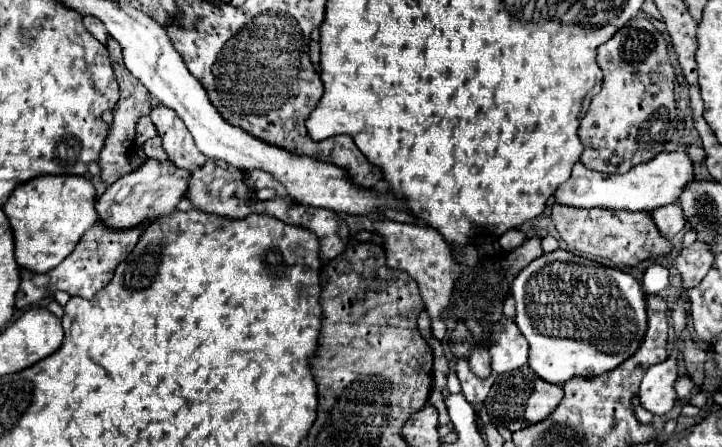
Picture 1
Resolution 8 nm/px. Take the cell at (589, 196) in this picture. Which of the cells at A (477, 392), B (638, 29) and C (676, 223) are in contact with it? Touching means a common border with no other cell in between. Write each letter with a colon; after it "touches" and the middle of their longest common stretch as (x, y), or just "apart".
A: apart
B: touches (618, 173)
C: touches (664, 205)

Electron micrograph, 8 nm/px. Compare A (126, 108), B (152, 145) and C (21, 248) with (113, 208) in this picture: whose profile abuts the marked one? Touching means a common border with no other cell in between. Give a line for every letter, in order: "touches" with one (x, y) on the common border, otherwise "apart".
A: touches (120, 177)
B: touches (156, 159)
C: touches (96, 210)

